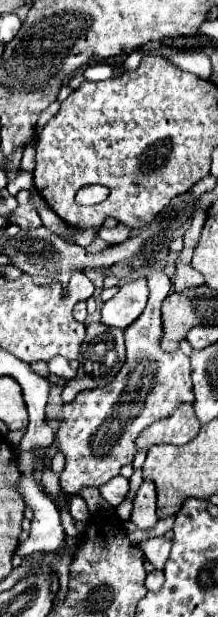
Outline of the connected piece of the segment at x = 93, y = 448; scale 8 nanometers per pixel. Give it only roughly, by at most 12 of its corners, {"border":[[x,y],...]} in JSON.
{"border":[[163,271],[105,387],[63,405],[61,487],[101,487],[135,439],[193,403],[189,357],[161,351]]}

